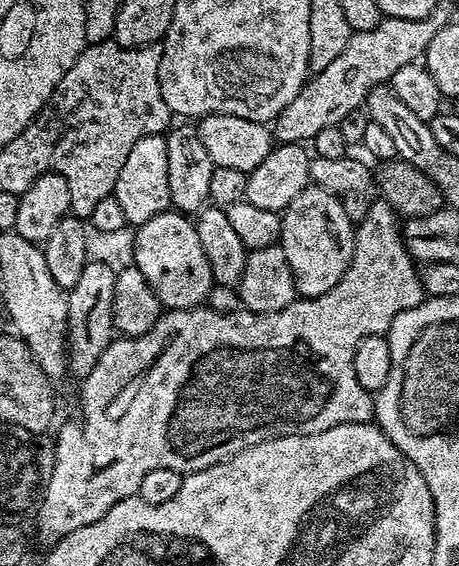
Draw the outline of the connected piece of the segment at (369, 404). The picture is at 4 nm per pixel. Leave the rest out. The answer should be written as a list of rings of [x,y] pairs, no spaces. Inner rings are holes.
[[[375,201],[372,209],[368,209],[368,217],[364,217],[364,221],[360,221],[355,226],[354,252],[344,277],[340,277],[340,281],[336,285],[332,285],[332,289],[328,289],[328,293],[311,299],[295,298],[294,302],[284,309],[264,313],[263,315],[259,315],[257,311],[245,309],[233,311],[230,315],[228,313],[216,313],[202,305],[193,309],[167,310],[158,317],[160,321],[164,321],[164,327],[166,327],[166,335],[164,335],[162,345],[158,343],[160,337],[154,337],[160,331],[153,327],[151,331],[143,334],[144,341],[148,339],[148,343],[146,343],[148,349],[138,347],[138,351],[144,353],[144,357],[152,357],[152,359],[148,359],[148,363],[140,371],[130,375],[108,401],[80,399],[82,431],[74,431],[73,425],[66,423],[59,429],[58,435],[56,434],[52,477],[48,481],[45,491],[42,492],[41,500],[36,508],[39,533],[47,539],[47,544],[53,545],[68,533],[72,533],[76,529],[84,529],[84,525],[92,525],[92,521],[100,521],[100,517],[104,517],[104,513],[108,513],[108,509],[112,509],[112,505],[116,505],[125,499],[135,498],[140,489],[140,481],[144,481],[144,477],[148,473],[152,473],[152,469],[177,467],[183,473],[199,471],[205,467],[216,465],[225,459],[231,459],[233,455],[248,449],[252,445],[260,445],[264,441],[276,437],[311,435],[345,423],[371,422],[374,419],[374,399],[371,392],[364,390],[360,386],[360,381],[356,381],[356,369],[352,369],[352,357],[356,357],[356,345],[360,345],[360,341],[364,337],[386,335],[395,317],[404,313],[404,309],[412,309],[416,305],[420,305],[423,298],[422,276],[416,266],[416,260],[408,254],[406,244],[402,241],[399,216],[386,203]]]

